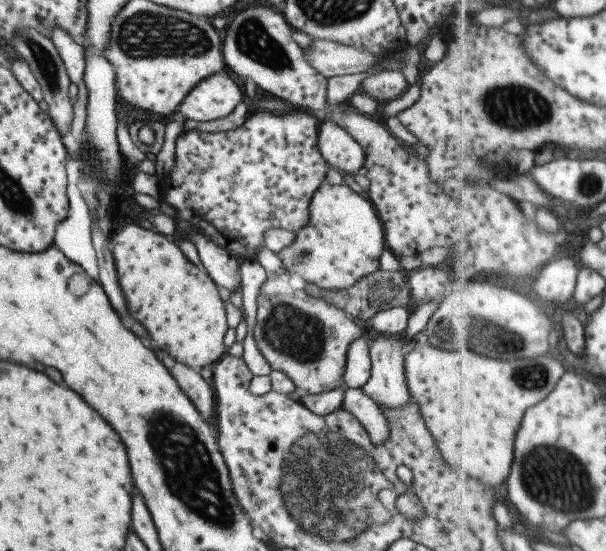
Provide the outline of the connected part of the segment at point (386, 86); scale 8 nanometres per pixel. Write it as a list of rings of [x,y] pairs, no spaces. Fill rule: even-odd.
[[[398,69],[371,74],[359,84],[360,87],[363,94],[367,94],[369,98],[387,103],[402,96],[409,89],[409,84],[405,81],[401,70]]]

